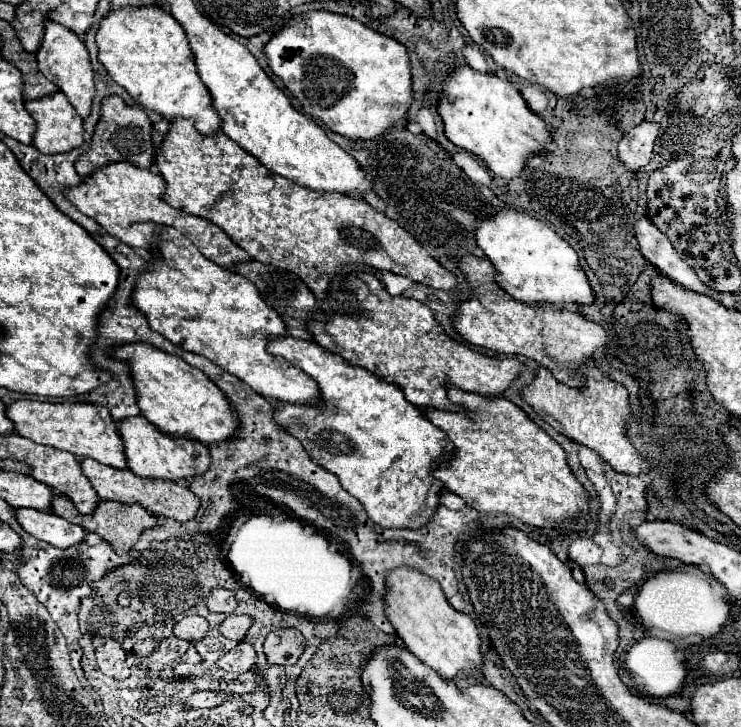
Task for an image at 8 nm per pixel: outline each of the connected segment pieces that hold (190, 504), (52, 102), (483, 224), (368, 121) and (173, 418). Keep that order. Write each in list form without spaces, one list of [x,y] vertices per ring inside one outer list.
[[[92,458],[82,460],[80,468],[82,468],[82,474],[92,482],[96,494],[102,500],[118,500],[118,502],[126,502],[126,504],[140,504],[150,514],[174,518],[174,520],[180,520],[180,522],[192,520],[196,516],[198,506],[200,506],[200,500],[186,486],[180,486],[178,482],[166,482],[166,480],[156,480],[156,478],[140,478],[140,476],[132,474],[130,470],[118,470],[118,468],[100,464]]]
[[[62,92],[28,100],[24,108],[36,122],[32,146],[42,154],[68,152],[84,142],[82,118],[78,118],[76,110]]]
[[[502,208],[492,218],[476,222],[474,236],[476,244],[496,268],[496,284],[514,300],[530,306],[554,304],[572,312],[580,312],[582,304],[594,300],[588,278],[578,262],[578,254],[534,216]]]
[[[328,10],[296,16],[264,46],[264,56],[288,92],[310,118],[322,120],[346,138],[372,140],[400,120],[412,104],[412,76],[406,48],[352,16]]]
[[[144,342],[112,348],[110,356],[128,364],[136,388],[140,414],[158,430],[192,438],[206,446],[214,442],[224,442],[236,432],[238,418],[234,414],[234,408],[226,402],[224,392],[218,390],[218,386],[210,382],[202,370],[186,364],[178,356],[170,356]]]

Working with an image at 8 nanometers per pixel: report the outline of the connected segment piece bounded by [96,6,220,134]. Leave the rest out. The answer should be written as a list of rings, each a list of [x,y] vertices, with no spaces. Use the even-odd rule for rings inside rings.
[[[160,6],[108,10],[96,32],[96,46],[100,64],[138,104],[164,118],[190,118],[202,134],[220,130],[220,116],[212,106],[210,92],[198,78],[186,34],[166,10]]]

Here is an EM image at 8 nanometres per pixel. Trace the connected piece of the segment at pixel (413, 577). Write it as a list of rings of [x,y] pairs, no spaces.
[[[412,566],[388,570],[384,612],[406,648],[424,664],[440,672],[446,680],[452,680],[462,670],[480,672],[482,654],[476,624],[468,614],[458,612],[448,604],[440,584],[434,578],[422,574]]]

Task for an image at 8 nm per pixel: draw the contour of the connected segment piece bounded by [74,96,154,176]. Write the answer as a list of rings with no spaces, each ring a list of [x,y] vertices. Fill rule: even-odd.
[[[110,96],[102,100],[102,110],[100,110],[100,120],[94,128],[90,148],[74,162],[76,172],[80,176],[92,174],[92,170],[106,166],[110,162],[126,160],[132,162],[134,166],[152,168],[154,166],[154,148],[152,148],[152,122],[146,116],[146,112],[138,106],[128,106],[120,96]],[[144,154],[144,158],[142,158]]]

